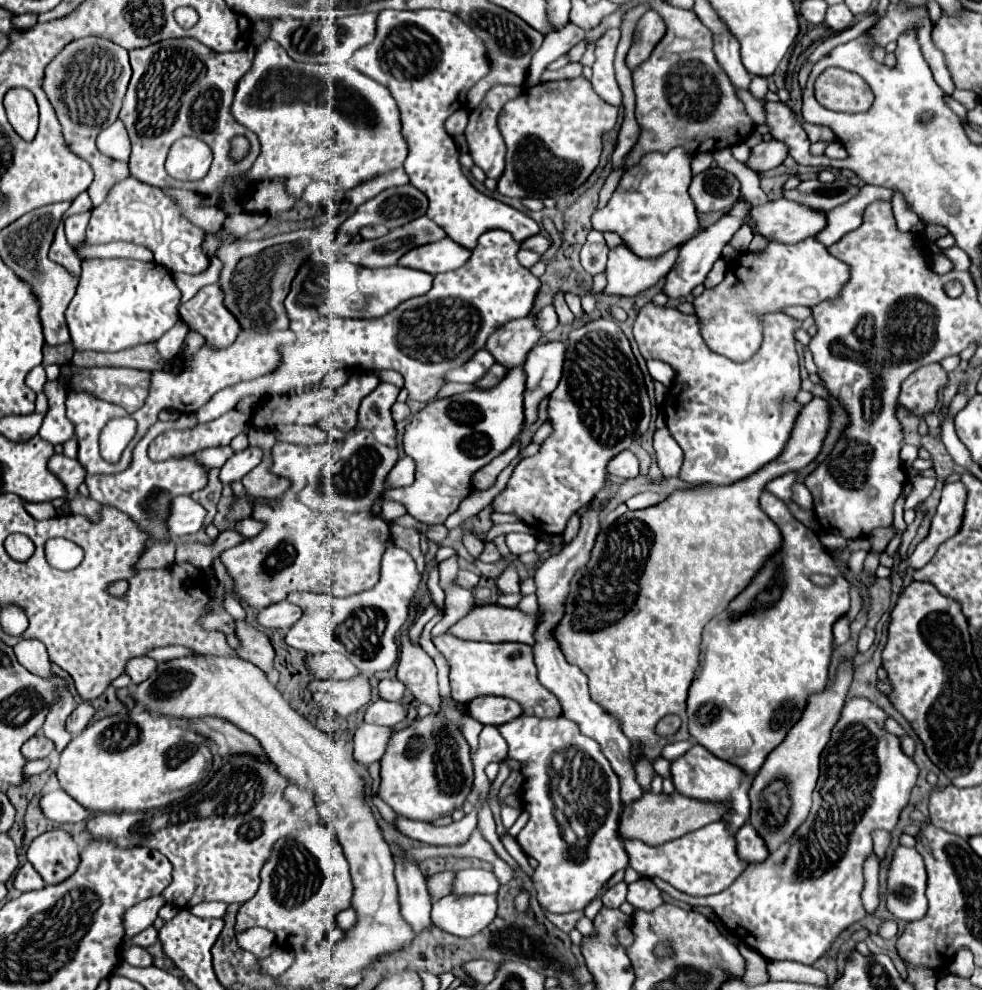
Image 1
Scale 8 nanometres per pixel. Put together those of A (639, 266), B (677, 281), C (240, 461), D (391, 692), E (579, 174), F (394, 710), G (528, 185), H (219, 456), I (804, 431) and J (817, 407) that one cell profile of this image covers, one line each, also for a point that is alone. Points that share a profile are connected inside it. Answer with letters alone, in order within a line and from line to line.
A
B
C
D
E G
F
H
I J

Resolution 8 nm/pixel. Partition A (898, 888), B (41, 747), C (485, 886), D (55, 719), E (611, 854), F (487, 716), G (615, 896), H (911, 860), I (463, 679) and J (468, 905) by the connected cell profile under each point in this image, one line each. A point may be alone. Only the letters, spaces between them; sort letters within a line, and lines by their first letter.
A H
B
C
D
E
F
G
I
J

